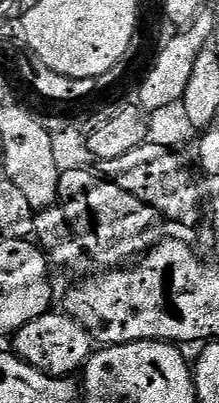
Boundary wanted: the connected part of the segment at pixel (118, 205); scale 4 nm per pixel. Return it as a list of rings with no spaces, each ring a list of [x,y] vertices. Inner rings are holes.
[[[63,168],[58,178],[58,203],[68,219],[70,230],[74,232],[74,236],[86,248],[91,258],[97,264],[99,261],[102,267],[122,267],[149,253],[159,241],[163,240],[164,233],[158,226],[160,214],[148,203],[136,199],[136,195],[128,195],[128,191],[116,187],[97,172],[94,173],[89,173],[86,169]]]

